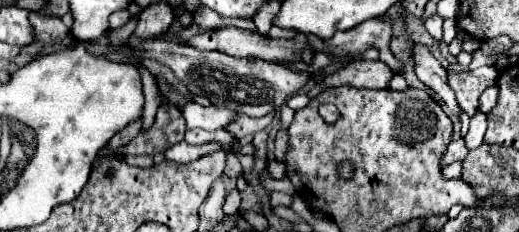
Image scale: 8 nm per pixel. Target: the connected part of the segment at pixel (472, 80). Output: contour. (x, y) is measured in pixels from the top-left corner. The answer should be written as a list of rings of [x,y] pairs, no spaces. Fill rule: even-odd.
[[[481,66],[477,70],[465,70],[465,72],[447,70],[447,78],[449,78],[449,86],[453,88],[453,92],[457,96],[457,104],[469,116],[473,116],[475,110],[477,110],[479,94],[487,86],[495,86],[497,84],[499,72],[493,66]]]

